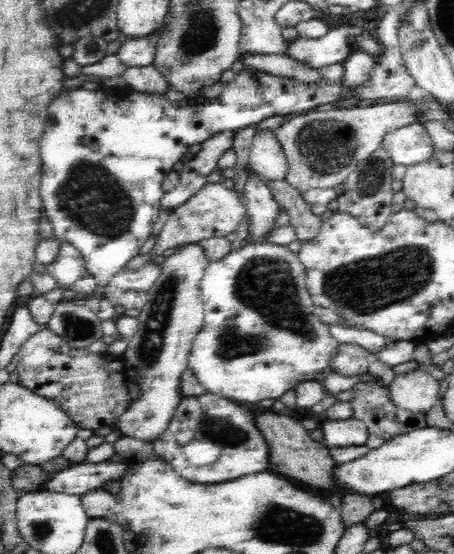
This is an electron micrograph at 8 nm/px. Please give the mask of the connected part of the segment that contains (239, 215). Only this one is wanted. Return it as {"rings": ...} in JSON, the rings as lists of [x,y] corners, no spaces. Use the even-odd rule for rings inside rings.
{"rings":[[[223,182],[206,183],[184,204],[172,209],[166,222],[158,233],[155,245],[148,252],[149,258],[162,255],[168,248],[178,247],[190,242],[198,242],[212,237],[225,237],[234,232],[247,215],[247,205],[238,197],[234,189],[228,189]]]}

